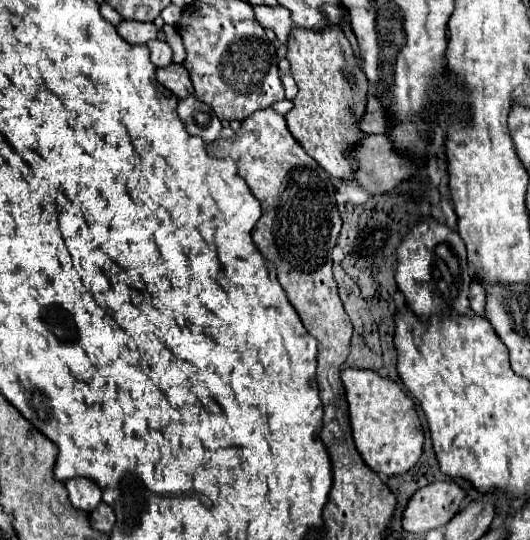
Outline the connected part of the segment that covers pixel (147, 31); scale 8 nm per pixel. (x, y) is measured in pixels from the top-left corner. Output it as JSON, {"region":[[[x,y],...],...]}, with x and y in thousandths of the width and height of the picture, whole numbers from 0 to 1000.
{"region":[[[232,39],[221,50],[221,61],[240,80],[277,80],[285,72],[296,72],[300,54],[292,50],[292,43],[281,43],[281,39]]]}

